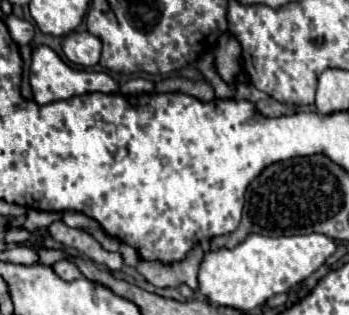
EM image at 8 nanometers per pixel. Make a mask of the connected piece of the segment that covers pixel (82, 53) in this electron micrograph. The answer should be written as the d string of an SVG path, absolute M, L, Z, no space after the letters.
M72 32L62 38L66 58L78 66L94 66L100 60L100 40L90 32Z

